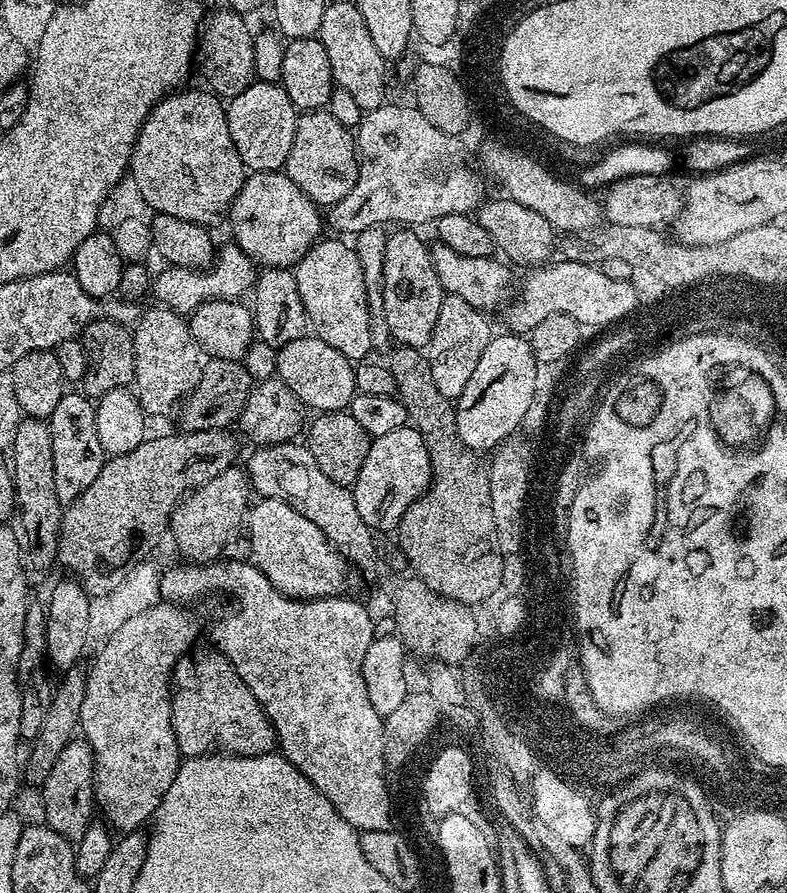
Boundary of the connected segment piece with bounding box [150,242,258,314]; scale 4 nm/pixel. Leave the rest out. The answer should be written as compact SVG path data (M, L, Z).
M228 242L225 248L221 247L216 253L216 259L208 265L207 269L202 268L173 268L171 266L163 269L165 272L161 276L155 277L150 289L151 295L157 296L159 303L165 308L173 308L175 312L181 314L191 314L195 308L202 306L207 300L240 300L244 295L253 291L258 279L257 265L243 252L234 242Z

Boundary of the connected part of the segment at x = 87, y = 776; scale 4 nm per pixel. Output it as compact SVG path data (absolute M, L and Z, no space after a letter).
M77 738L71 740L58 754L54 766L50 770L50 778L46 778L42 795L44 795L43 823L62 834L68 840L78 842L82 834L94 823L94 809L96 808L96 787L94 786L94 770L96 759L92 747L87 740Z

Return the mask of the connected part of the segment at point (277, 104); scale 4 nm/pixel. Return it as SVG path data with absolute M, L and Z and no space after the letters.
M253 82L242 94L227 101L226 111L230 138L234 138L234 146L238 146L238 154L249 173L278 172L287 165L290 146L294 146L298 110L279 83Z

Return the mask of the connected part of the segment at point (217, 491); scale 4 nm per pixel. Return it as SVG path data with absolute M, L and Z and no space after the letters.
M233 466L226 469L218 478L210 478L202 487L194 492L188 493L180 501L178 507L173 511L170 523L170 536L176 539L176 548L181 552L183 559L197 564L207 564L225 555L224 548L228 548L236 539L240 532L245 531L246 521L249 517L250 501L253 499L252 483L248 481L248 473L243 467Z

